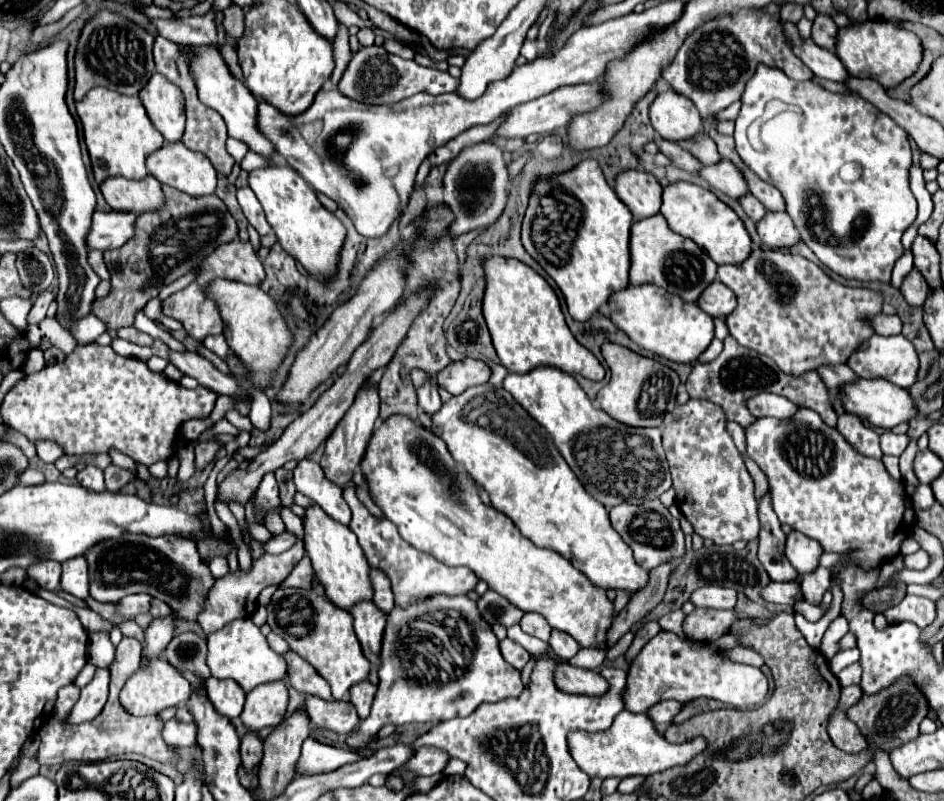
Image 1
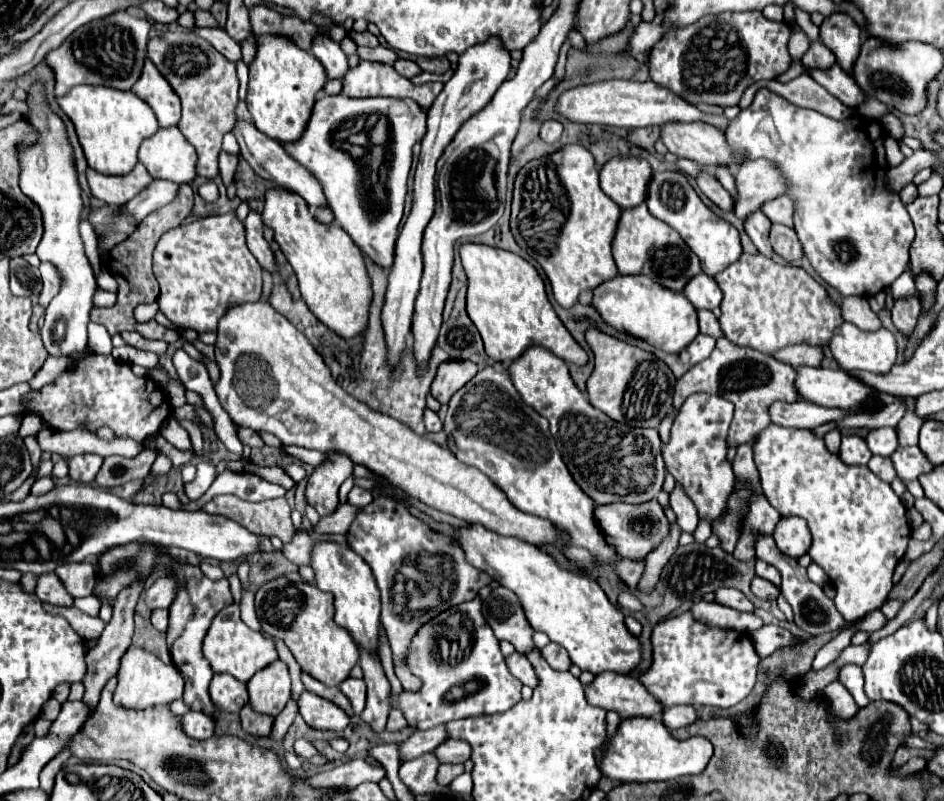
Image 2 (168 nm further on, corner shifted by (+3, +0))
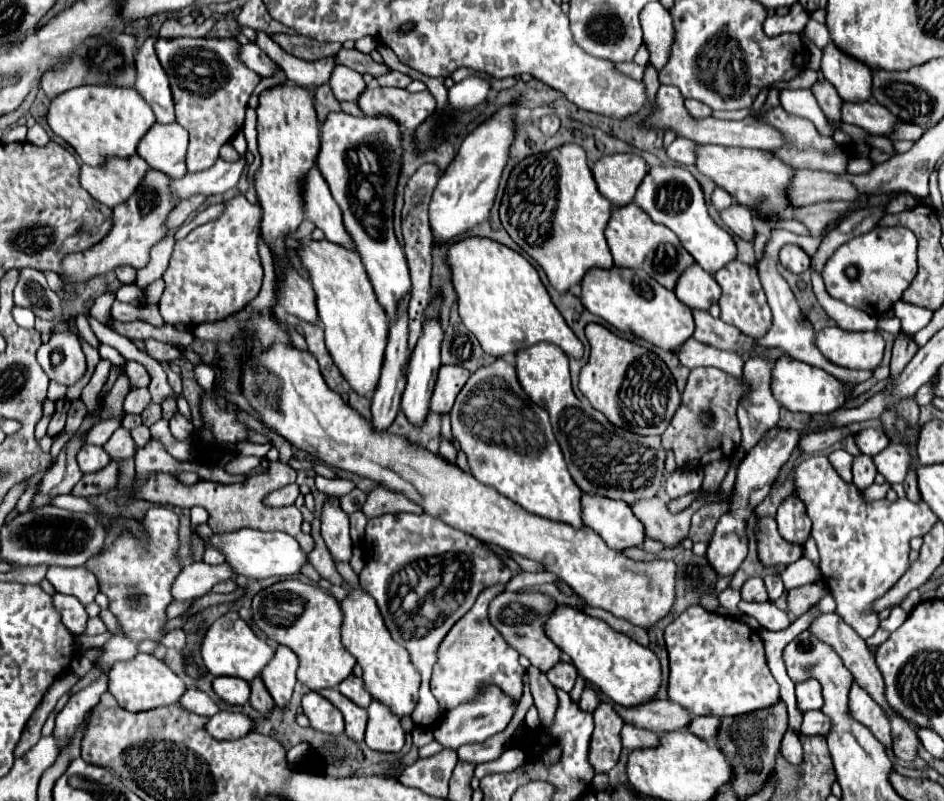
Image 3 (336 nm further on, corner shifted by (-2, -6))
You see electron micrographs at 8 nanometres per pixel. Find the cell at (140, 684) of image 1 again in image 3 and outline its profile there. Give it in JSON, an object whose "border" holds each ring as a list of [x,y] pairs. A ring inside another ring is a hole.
{"border":[[[140,652],[138,656],[134,656],[134,660],[124,660],[112,666],[108,674],[108,690],[124,710],[142,712],[142,710],[152,710],[158,706],[170,706],[178,702],[186,692],[186,684],[162,660],[158,660],[152,654]]]}

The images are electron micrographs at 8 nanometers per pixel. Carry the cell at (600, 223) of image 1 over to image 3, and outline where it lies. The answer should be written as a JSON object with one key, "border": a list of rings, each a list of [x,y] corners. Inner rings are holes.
{"border":[[[564,144],[522,160],[508,178],[500,206],[500,220],[510,238],[542,266],[560,294],[580,284],[592,268],[614,266],[604,236],[610,216],[612,204],[598,192],[586,152],[578,144]]]}

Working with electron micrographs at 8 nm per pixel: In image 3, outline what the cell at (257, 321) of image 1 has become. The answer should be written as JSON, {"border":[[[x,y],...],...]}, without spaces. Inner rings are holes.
{"border":[[[272,344],[262,356],[254,356],[254,360],[246,360],[242,364],[242,396],[248,400],[248,404],[260,414],[262,422],[286,438],[290,444],[308,450],[312,456],[328,464],[330,468],[348,470],[354,474],[360,474],[364,478],[370,478],[390,492],[402,492],[404,496],[410,496],[410,500],[418,502],[422,510],[434,518],[440,518],[442,522],[450,524],[456,530],[462,530],[482,542],[500,546],[504,550],[516,552],[524,558],[536,560],[544,564],[544,568],[552,574],[556,574],[562,582],[572,586],[572,590],[582,596],[588,606],[604,608],[612,612],[614,616],[626,618],[628,622],[650,628],[656,624],[662,616],[666,616],[674,604],[674,574],[676,566],[672,560],[652,560],[648,564],[632,562],[622,552],[616,552],[608,548],[602,538],[586,528],[586,530],[574,530],[570,524],[554,522],[540,518],[536,514],[526,512],[512,500],[506,500],[500,492],[494,492],[494,488],[484,486],[482,482],[474,480],[472,474],[460,470],[456,464],[450,464],[448,460],[442,460],[442,456],[434,456],[428,448],[422,448],[420,444],[408,440],[400,434],[390,432],[374,432],[370,428],[370,420],[366,420],[360,412],[354,412],[354,408],[348,408],[348,404],[338,396],[338,392],[332,392],[328,384],[322,378],[322,372],[318,368],[318,360],[314,360],[314,354],[308,350],[300,350],[292,344]]]}

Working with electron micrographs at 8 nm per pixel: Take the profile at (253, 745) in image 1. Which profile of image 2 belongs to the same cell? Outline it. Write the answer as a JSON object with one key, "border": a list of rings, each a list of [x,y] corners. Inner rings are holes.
{"border":[[[245,704],[239,714],[241,714],[241,724],[243,724],[245,732],[257,734],[257,736],[267,736],[271,732],[271,726],[273,726],[273,720],[275,720],[273,716],[259,714],[249,704]]]}

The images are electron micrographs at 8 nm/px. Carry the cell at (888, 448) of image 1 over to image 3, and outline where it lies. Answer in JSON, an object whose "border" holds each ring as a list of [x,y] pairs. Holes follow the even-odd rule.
{"border":[[[862,430],[856,434],[856,444],[862,454],[876,456],[890,444],[890,438],[886,438],[882,430]]]}

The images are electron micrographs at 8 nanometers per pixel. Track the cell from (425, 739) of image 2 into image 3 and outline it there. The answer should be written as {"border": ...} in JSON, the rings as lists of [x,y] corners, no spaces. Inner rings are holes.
{"border":[[[488,686],[484,688],[482,696],[476,698],[474,702],[462,704],[452,712],[448,712],[446,716],[442,716],[434,726],[434,740],[442,744],[442,748],[454,748],[454,750],[458,750],[464,744],[476,744],[476,742],[480,744],[482,740],[488,740],[490,736],[502,732],[510,724],[512,716],[514,716],[514,706],[510,698],[502,694],[496,686]]]}

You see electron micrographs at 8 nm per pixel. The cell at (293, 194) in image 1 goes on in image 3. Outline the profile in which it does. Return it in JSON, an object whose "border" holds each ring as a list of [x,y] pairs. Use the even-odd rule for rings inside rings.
{"border":[[[300,240],[296,254],[310,276],[318,318],[326,334],[326,348],[336,366],[360,396],[372,396],[380,378],[384,348],[388,338],[386,310],[378,304],[360,256],[328,240]]]}

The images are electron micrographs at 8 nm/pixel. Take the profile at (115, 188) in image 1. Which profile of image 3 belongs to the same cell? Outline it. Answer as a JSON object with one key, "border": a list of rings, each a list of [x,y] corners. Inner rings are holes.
{"border":[[[138,154],[130,160],[110,160],[104,168],[84,164],[80,170],[80,184],[94,200],[114,208],[124,204],[134,190],[138,190],[138,184],[146,178],[148,168],[150,166]]]}

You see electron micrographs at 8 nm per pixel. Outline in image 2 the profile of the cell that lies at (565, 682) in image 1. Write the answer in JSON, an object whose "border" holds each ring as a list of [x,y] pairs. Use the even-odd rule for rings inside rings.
{"border":[[[599,674],[593,684],[585,686],[585,696],[589,704],[603,710],[615,710],[621,718],[655,718],[663,714],[663,704],[633,676]]]}

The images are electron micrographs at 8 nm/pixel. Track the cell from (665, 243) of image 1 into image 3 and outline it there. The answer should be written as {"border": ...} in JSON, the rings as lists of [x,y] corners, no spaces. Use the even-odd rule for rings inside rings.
{"border":[[[634,202],[612,212],[612,218],[606,226],[606,240],[618,268],[644,270],[668,290],[672,290],[678,282],[678,276],[682,276],[682,272],[694,264],[694,258],[682,248],[678,236],[666,226],[652,222],[652,218]]]}

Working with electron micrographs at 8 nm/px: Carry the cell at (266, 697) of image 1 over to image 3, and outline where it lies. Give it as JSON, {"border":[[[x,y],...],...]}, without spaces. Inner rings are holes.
{"border":[[[278,646],[274,660],[262,670],[262,682],[278,708],[284,708],[294,692],[298,657],[290,648]]]}

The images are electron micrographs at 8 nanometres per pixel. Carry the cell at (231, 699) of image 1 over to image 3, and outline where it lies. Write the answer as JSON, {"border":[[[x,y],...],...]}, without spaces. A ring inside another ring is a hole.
{"border":[[[218,676],[212,680],[212,688],[220,700],[224,700],[226,704],[232,704],[232,706],[242,706],[250,698],[250,684],[246,680]]]}

